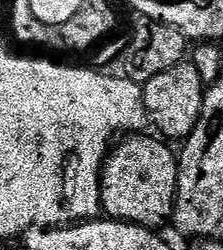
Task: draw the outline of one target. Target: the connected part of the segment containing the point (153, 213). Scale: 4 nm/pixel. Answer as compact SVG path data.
M127 135L109 149L106 163L102 166L101 211L112 220L162 230L165 224L167 227L171 223L174 215L178 193L178 156L165 139L146 135Z

